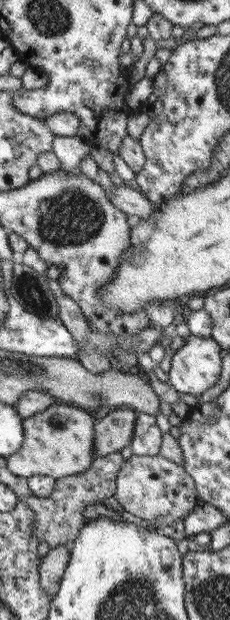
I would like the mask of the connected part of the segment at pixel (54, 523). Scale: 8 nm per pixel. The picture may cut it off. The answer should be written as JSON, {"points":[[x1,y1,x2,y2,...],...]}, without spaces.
{"points":[[119,452,93,458,90,468,86,472,82,472,81,476,64,476,64,478,55,479,54,488,47,497,26,495,21,498,33,515,32,536,36,538,36,541,46,542,49,548,64,546,69,553,80,528,88,522,81,517,81,513,84,513,86,506,101,504,104,498,113,496,114,479,122,466,122,462,124,460]]}

